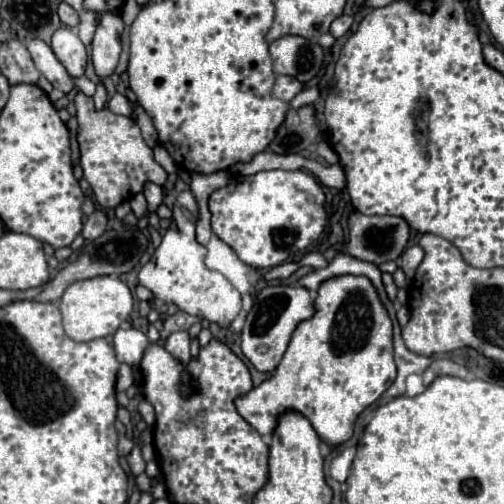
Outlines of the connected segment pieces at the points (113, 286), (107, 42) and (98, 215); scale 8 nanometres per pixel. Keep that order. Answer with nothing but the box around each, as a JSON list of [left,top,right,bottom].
[[61,276,133,342],[91,14,123,78],[83,210,107,240]]

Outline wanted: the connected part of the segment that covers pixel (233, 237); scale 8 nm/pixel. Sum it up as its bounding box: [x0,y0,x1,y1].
[209,170,327,268]

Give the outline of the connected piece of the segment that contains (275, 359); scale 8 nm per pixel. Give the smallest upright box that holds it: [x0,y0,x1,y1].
[241,286,315,372]

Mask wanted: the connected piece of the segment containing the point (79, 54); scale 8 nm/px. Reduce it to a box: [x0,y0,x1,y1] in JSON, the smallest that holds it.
[53,28,87,76]

